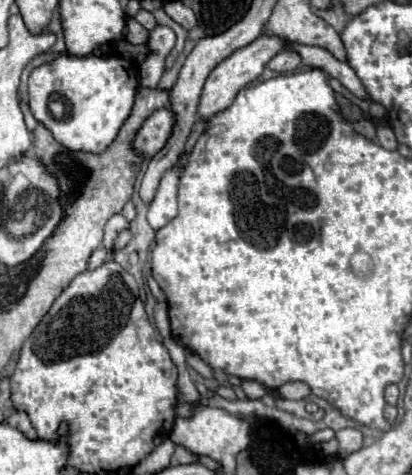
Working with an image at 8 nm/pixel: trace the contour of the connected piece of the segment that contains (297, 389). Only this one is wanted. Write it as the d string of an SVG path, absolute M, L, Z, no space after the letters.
M286 383L278 389L278 395L282 395L284 399L304 399L310 395L310 389L306 383Z

